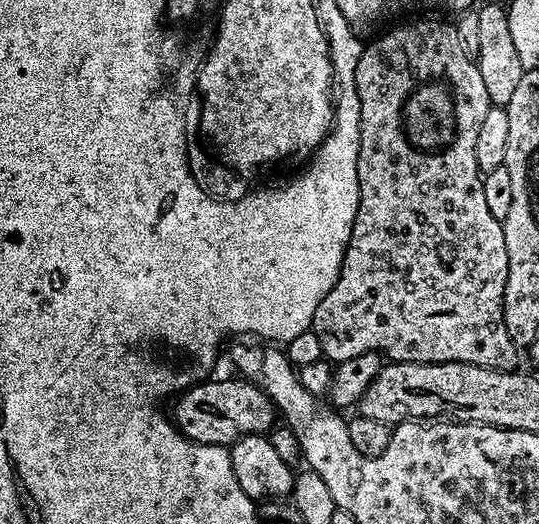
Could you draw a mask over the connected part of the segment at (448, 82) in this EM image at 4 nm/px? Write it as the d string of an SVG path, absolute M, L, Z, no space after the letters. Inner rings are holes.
M421 19L418 23L405 23L402 27L391 28L386 35L379 36L374 43L366 42L362 46L359 65L355 68L355 89L359 93L359 109L361 110L361 148L359 149L359 161L357 162L357 176L361 182L361 200L351 229L349 244L345 247L345 256L341 262L339 277L335 281L335 285L327 293L327 297L323 297L323 301L319 301L319 305L315 309L311 330L315 333L315 337L319 337L322 356L334 364L339 364L351 357L359 357L359 353L376 351L384 356L386 360L395 363L470 363L471 365L494 367L500 371L514 370L518 366L517 354L519 354L519 348L516 343L511 341L511 337L505 328L505 286L507 285L507 273L509 272L505 228L502 220L493 216L491 209L487 209L487 200L483 197L483 185L481 184L483 172L477 167L475 161L475 145L479 141L479 124L483 122L483 116L485 116L491 104L487 97L487 89L483 86L483 73L479 73L474 56L465 48L465 42L457 34L456 26L452 22L449 24L440 23L437 19Z

